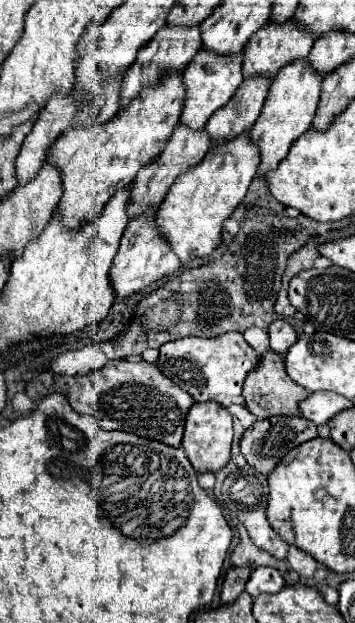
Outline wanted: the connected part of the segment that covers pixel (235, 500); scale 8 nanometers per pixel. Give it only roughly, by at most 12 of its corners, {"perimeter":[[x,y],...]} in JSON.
{"perimeter":[[252,467],[232,471],[222,501],[252,543],[276,559],[288,545],[266,519],[268,481]]}

